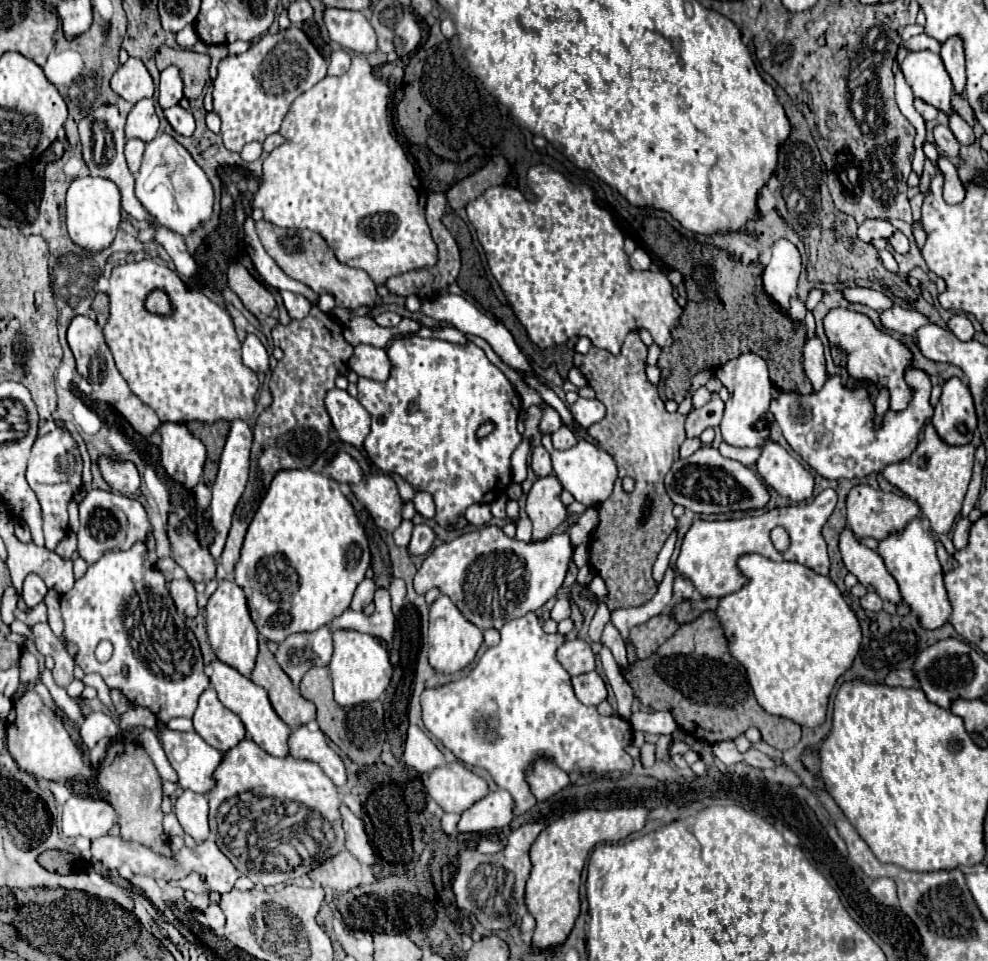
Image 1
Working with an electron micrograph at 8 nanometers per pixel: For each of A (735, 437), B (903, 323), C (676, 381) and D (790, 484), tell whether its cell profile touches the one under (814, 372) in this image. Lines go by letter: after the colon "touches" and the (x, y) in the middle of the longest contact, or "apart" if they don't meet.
A: apart
B: apart
C: touches (803, 365)
D: apart

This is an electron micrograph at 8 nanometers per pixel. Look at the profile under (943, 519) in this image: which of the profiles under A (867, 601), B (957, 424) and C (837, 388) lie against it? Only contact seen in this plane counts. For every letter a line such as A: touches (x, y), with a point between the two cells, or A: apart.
A: apart
B: touches (943, 440)
C: touches (903, 459)

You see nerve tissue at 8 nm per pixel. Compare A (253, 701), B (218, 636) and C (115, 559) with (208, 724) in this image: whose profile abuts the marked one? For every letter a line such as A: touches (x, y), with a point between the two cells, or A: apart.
A: touches (229, 709)
B: apart
C: touches (198, 700)

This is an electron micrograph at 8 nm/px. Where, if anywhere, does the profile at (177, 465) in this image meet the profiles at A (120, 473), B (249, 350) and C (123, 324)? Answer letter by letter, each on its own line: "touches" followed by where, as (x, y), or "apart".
A: apart
B: apart
C: touches (175, 422)

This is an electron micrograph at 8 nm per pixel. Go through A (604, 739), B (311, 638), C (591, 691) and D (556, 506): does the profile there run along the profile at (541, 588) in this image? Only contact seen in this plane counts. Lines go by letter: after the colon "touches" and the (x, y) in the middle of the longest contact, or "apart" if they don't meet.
A: touches (516, 618)
B: apart
C: apart
D: touches (542, 540)

